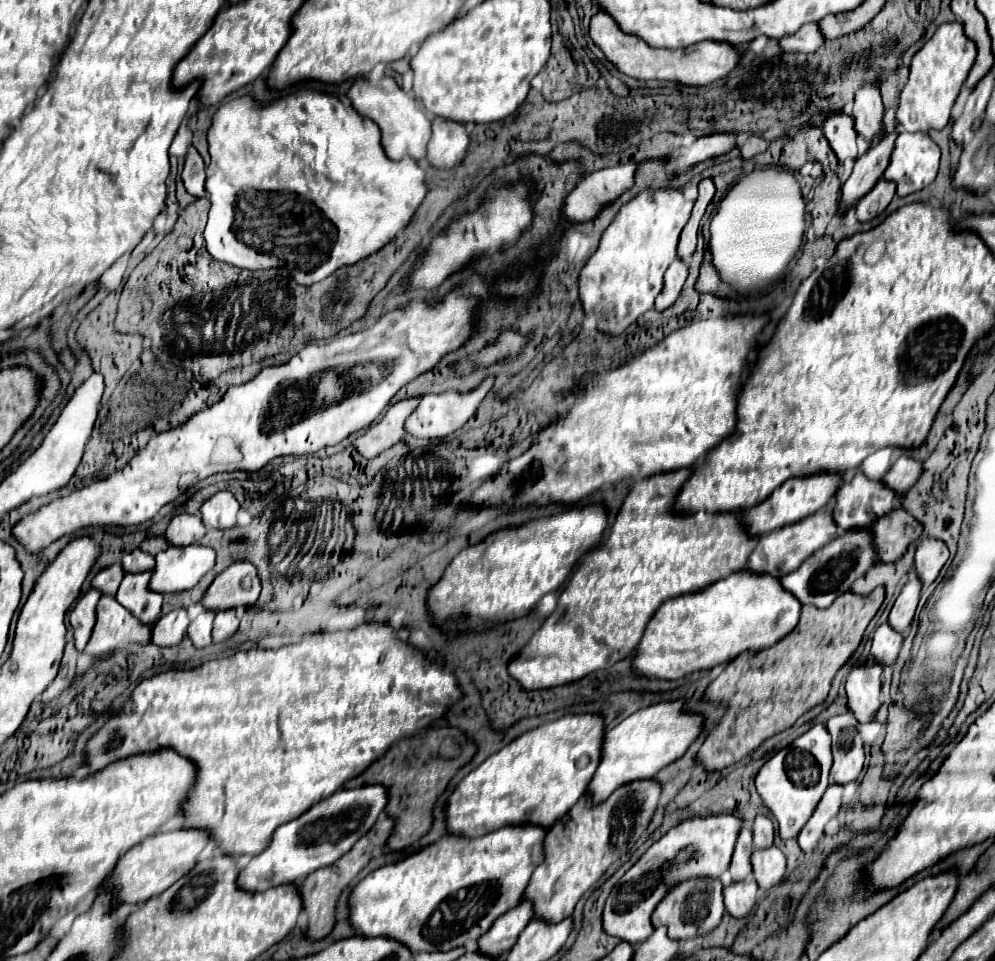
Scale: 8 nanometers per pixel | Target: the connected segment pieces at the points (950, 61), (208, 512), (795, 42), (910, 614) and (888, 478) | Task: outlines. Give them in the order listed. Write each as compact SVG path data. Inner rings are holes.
M960 21L944 23L936 29L930 41L914 55L910 65L910 79L900 93L898 121L906 131L930 131L944 129L950 121L952 105L960 93L962 83L968 77L976 59L976 45L966 37Z
M220 491L200 507L200 513L206 525L212 525L216 529L230 529L236 525L238 509L240 505L234 495L230 491Z
M808 23L800 27L794 35L786 35L778 41L782 51L800 51L800 53L814 53L824 43L824 37L820 35L818 23Z
M914 577L910 579L908 583L904 583L900 595L896 597L892 609L890 609L890 615L888 615L888 623L894 631L902 633L910 627L912 619L914 619L914 613L916 613L916 605L918 605L918 595L920 595L920 579Z
M902 455L892 465L892 469L882 477L882 483L888 485L888 489L896 491L896 495L902 495L904 491L908 491L916 483L920 473L922 473L922 463L908 457L908 455Z

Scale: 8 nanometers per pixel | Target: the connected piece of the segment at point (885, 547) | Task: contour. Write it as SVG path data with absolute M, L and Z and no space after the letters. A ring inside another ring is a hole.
M892 509L872 525L872 539L876 539L876 551L880 551L880 563L894 563L906 553L906 547L922 533L922 525L910 517L904 509Z

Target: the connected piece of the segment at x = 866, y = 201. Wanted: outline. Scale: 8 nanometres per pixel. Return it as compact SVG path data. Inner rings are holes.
M880 179L878 185L866 197L862 197L860 203L856 205L858 221L866 223L866 221L872 221L874 217L878 217L890 205L894 191L896 191L896 183Z

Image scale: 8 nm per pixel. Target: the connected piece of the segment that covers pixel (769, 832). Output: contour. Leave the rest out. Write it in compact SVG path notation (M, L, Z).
M758 815L752 825L754 831L754 847L764 849L774 845L774 825L766 815Z

